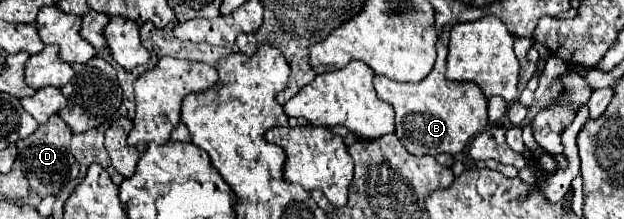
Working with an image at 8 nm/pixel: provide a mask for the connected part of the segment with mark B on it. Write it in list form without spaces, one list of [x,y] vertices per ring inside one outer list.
[[[446,25],[442,29],[440,41],[438,41],[438,59],[436,59],[434,69],[420,83],[396,83],[396,81],[392,81],[392,79],[388,79],[384,75],[374,75],[374,89],[376,89],[378,97],[394,107],[394,113],[396,113],[396,135],[398,135],[400,143],[404,143],[404,147],[410,153],[418,155],[418,157],[422,157],[422,155],[440,155],[440,153],[456,155],[456,153],[460,153],[466,147],[466,143],[476,133],[480,133],[488,125],[484,91],[480,87],[476,87],[472,81],[458,83],[458,81],[450,81],[450,79],[444,77],[444,73],[446,73],[448,39],[450,39],[450,25]]]

